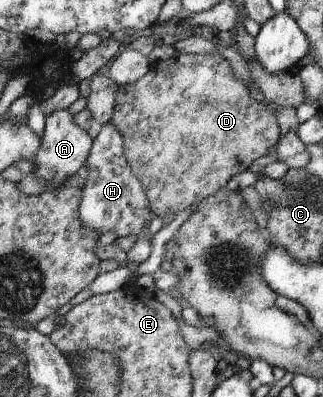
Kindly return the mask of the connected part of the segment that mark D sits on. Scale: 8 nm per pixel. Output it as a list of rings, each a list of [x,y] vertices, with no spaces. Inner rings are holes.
[[[191,53],[179,54],[177,57],[173,56],[168,60],[166,59],[153,64],[149,72],[137,82],[118,85],[115,110],[110,122],[124,137],[124,153],[127,155],[128,162],[131,164],[133,176],[140,178],[140,181],[143,183],[153,217],[165,217],[166,214],[176,216],[179,212],[187,210],[191,204],[198,203],[205,197],[217,192],[217,190],[226,186],[232,176],[247,170],[253,162],[257,162],[257,158],[268,154],[269,148],[275,146],[281,137],[279,122],[276,119],[274,110],[266,108],[263,103],[259,103],[253,99],[245,86],[245,82],[235,77],[229,61],[217,53],[206,55],[192,55]]]

